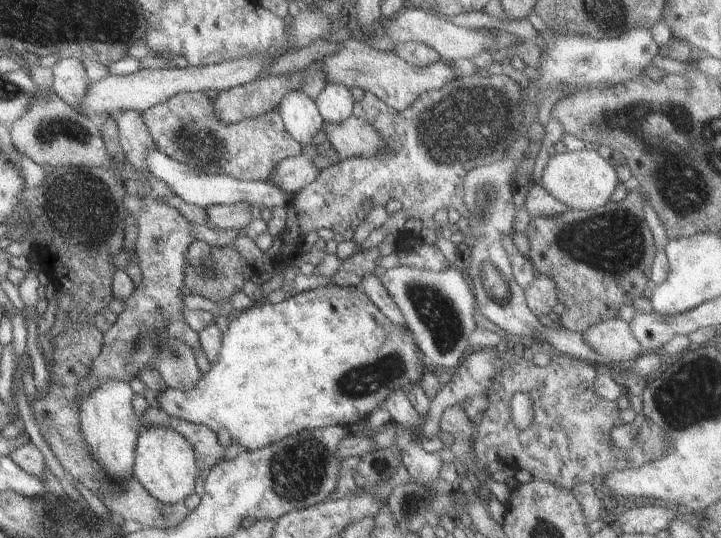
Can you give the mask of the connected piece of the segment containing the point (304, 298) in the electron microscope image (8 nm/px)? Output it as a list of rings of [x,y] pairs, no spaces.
[[[325,285],[324,287],[300,292],[300,294],[295,294],[276,304],[266,301],[256,302],[253,307],[234,313],[230,317],[229,323],[228,328],[222,334],[222,348],[220,348],[218,356],[214,358],[214,362],[210,361],[210,368],[206,372],[200,373],[200,380],[196,382],[196,386],[184,392],[178,389],[167,389],[164,392],[156,393],[156,402],[158,402],[158,408],[161,408],[170,416],[180,418],[180,420],[206,426],[216,433],[220,428],[228,430],[231,440],[240,444],[241,450],[259,449],[305,430],[336,425],[352,427],[355,423],[366,419],[374,410],[378,410],[380,404],[386,400],[386,396],[390,396],[392,390],[405,391],[412,384],[419,384],[422,380],[422,374],[425,370],[428,370],[424,363],[424,352],[420,352],[420,348],[416,346],[411,331],[406,326],[400,328],[400,326],[392,324],[382,314],[382,310],[378,306],[374,306],[372,300],[355,287]]]

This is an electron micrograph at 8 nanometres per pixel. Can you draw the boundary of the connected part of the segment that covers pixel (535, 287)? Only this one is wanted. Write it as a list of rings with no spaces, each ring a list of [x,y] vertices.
[[[536,273],[534,282],[524,289],[528,308],[538,317],[548,315],[559,302],[556,298],[556,284],[546,274]]]

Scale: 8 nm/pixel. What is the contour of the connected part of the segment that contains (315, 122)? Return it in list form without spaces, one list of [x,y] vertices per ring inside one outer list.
[[[290,90],[282,96],[275,106],[284,122],[288,134],[302,146],[314,144],[314,137],[322,130],[324,120],[313,98],[295,90]]]

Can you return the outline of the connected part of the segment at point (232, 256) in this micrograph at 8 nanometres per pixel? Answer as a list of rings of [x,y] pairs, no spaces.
[[[194,240],[186,250],[186,264],[184,264],[184,284],[180,296],[185,298],[190,294],[199,294],[214,302],[226,301],[242,290],[245,282],[254,276],[252,268],[246,264],[246,260],[229,246],[210,246],[204,241]]]

